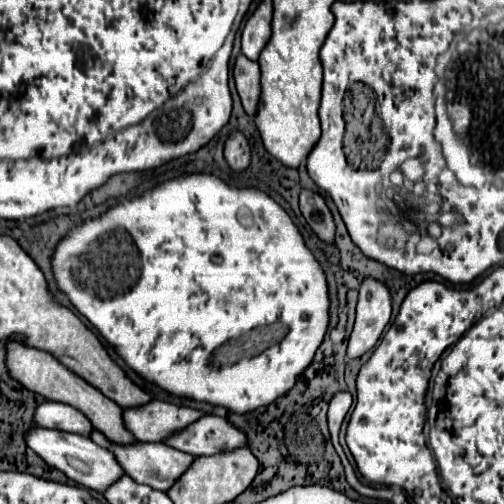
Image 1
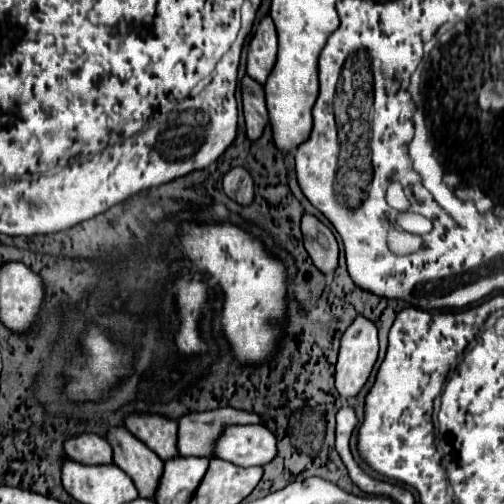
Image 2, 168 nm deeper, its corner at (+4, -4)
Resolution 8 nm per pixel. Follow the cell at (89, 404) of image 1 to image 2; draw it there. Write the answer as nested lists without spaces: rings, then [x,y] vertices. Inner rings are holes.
[[[124,426],[108,428],[106,440],[112,444],[114,464],[134,480],[140,496],[152,498],[162,474],[160,456],[144,446],[142,440],[136,440],[136,436],[132,436],[132,432],[128,432]]]

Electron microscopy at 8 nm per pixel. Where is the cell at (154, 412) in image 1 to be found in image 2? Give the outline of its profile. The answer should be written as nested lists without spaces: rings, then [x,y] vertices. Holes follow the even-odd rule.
[[[216,408],[206,412],[190,412],[178,418],[178,454],[182,456],[208,456],[216,436],[228,424],[260,424],[252,412],[236,408]]]

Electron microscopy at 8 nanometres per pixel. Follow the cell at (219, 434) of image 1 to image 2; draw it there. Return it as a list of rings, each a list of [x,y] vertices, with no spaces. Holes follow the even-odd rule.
[[[262,424],[228,426],[212,446],[210,458],[228,460],[236,466],[264,466],[276,456],[276,438]]]

